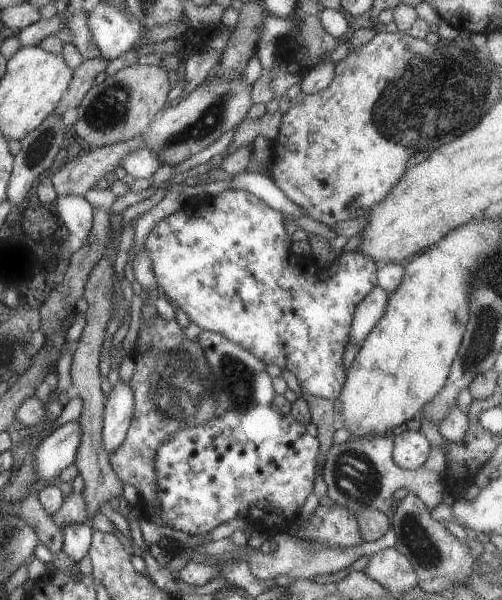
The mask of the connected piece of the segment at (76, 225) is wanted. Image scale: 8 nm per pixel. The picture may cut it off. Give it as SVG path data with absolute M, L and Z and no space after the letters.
M57 196L55 198L55 212L60 225L64 226L68 234L78 238L80 246L88 240L93 222L92 206L83 196Z

